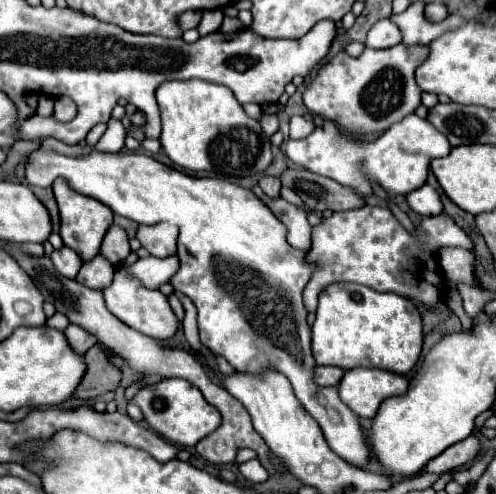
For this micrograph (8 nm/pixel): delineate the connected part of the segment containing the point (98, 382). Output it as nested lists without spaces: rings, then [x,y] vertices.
[[[100,344],[92,346],[84,354],[84,362],[86,362],[86,372],[74,392],[74,398],[90,400],[90,398],[98,398],[106,392],[116,390],[116,386],[120,382],[120,370],[116,370],[108,362],[108,354],[106,354],[104,346],[100,346]]]

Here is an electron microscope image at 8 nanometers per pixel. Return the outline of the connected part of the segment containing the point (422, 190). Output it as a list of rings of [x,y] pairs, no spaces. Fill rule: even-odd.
[[[428,184],[406,194],[406,202],[416,214],[422,214],[422,216],[434,216],[442,212],[442,202],[440,202],[438,192]]]

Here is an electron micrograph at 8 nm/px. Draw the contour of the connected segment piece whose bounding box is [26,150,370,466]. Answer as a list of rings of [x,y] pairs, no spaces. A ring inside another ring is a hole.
[[[36,150],[28,156],[26,182],[30,186],[50,186],[56,176],[68,180],[68,184],[84,194],[100,200],[112,212],[130,218],[138,224],[158,224],[170,222],[180,228],[178,236],[178,258],[180,270],[170,278],[174,290],[184,292],[198,308],[198,330],[200,342],[214,354],[224,356],[238,372],[260,372],[262,368],[276,368],[282,372],[302,406],[320,424],[328,446],[346,462],[354,466],[366,464],[370,458],[370,448],[360,432],[356,414],[350,414],[348,406],[338,398],[336,388],[320,388],[312,380],[314,358],[310,350],[310,326],[306,322],[308,310],[302,302],[302,290],[314,274],[316,266],[306,260],[304,250],[296,250],[286,242],[286,226],[264,206],[262,200],[254,196],[252,190],[240,184],[228,182],[224,178],[198,178],[188,176],[180,170],[168,168],[144,154],[104,154],[90,152],[82,158],[70,158],[54,152]]]

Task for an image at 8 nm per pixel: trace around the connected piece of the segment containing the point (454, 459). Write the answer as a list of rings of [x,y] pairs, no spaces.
[[[468,436],[466,440],[456,442],[450,448],[446,448],[440,456],[432,458],[428,462],[426,470],[434,472],[434,474],[444,474],[444,472],[462,468],[468,462],[474,462],[474,458],[478,456],[478,452],[480,452],[480,440],[476,436]]]

